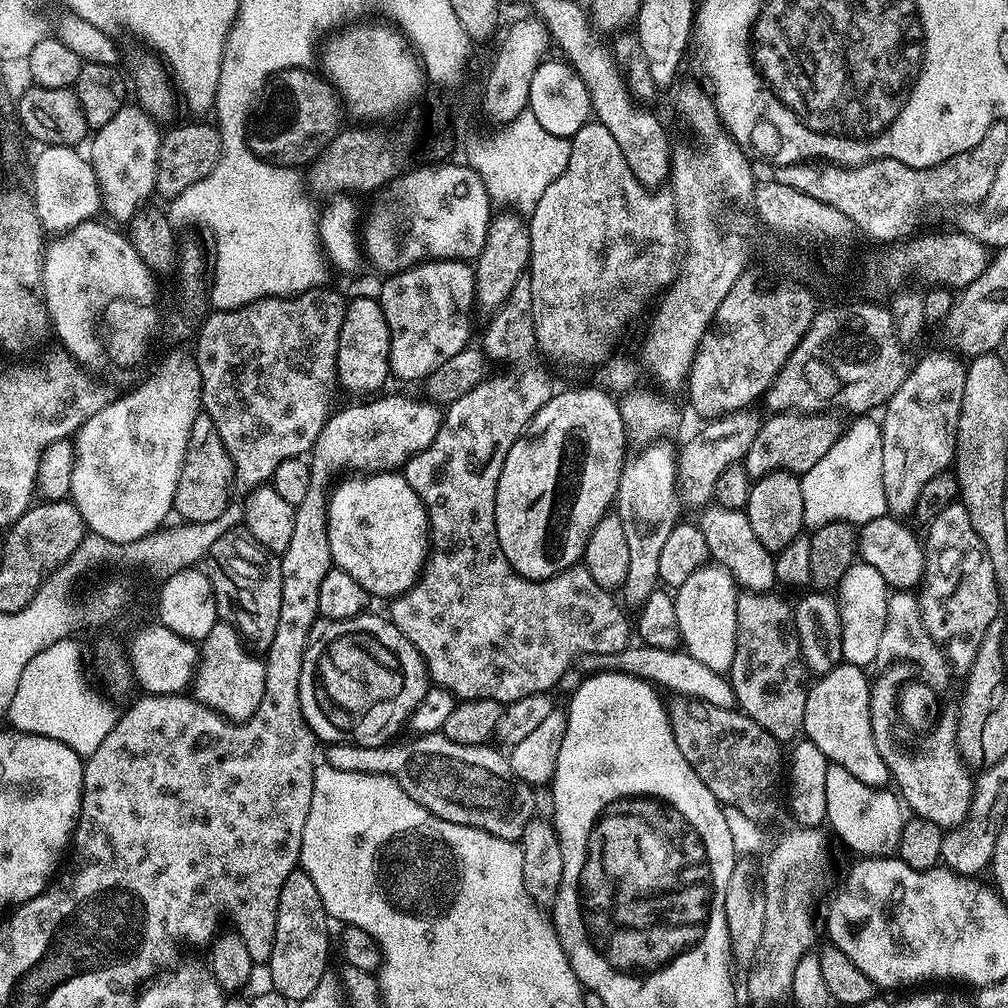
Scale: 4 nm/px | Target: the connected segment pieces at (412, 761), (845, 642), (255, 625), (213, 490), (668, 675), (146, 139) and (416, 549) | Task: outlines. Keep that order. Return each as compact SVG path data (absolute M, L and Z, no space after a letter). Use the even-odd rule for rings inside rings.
M440 732L420 734L412 739L416 740L410 740L406 744L390 742L382 748L357 744L328 744L326 763L334 770L373 772L379 776L389 777L400 784L402 790L410 794L410 798L414 798L414 802L418 802L423 808L430 810L430 814L446 822L486 830L503 840L519 841L524 835L526 826L537 815L536 800L532 797L533 789L530 785L522 782L516 777L514 770L510 770L508 757L499 747L489 746L487 743L459 744Z
M857 562L852 564L850 570L846 570L846 574L840 579L839 592L843 663L867 669L869 666L875 665L882 630L886 626L886 602L890 595L889 586L882 578L882 574L878 574L878 570L874 570L874 566Z
M233 530L210 546L206 571L214 590L217 617L232 625L249 645L257 644L260 650L267 650L270 642L274 642L278 610L282 610L280 556L267 552L247 530Z
M203 410L194 418L194 426L190 426L190 442L186 446L186 458L182 462L182 474L178 478L178 490L174 494L172 503L175 515L180 515L181 521L190 524L201 524L202 522L214 522L218 514L226 510L230 503L230 489L233 487L233 466L226 450L223 448L222 440L218 436L214 422Z
M632 644L614 654L598 656L596 664L599 671L630 673L655 687L680 694L679 697L706 701L708 705L718 706L720 709L733 709L736 704L731 681L725 675L710 670L708 666L680 648Z
M125 103L124 107L106 122L106 126L95 129L90 136L92 156L90 163L100 181L106 212L117 220L120 226L127 225L136 213L149 203L156 192L158 178L158 150L160 149L161 129L157 121L135 103Z
M399 471L352 474L328 497L328 541L335 567L346 570L358 586L368 591L369 597L395 598L413 587L420 576L426 557L430 552L428 538L428 512L424 509L414 490Z

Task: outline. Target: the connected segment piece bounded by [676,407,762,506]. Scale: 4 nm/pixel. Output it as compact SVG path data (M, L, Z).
M751 407L741 408L739 412L726 412L707 421L708 424L697 436L692 436L684 445L679 445L676 460L676 480L685 505L704 506L714 497L714 482L726 466L743 461L750 450L750 442L758 438L762 416L752 412Z

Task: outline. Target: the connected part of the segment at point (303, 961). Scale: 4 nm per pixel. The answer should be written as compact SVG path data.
M297 870L286 878L278 898L278 922L274 926L274 946L266 962L268 976L272 979L271 991L282 994L287 1000L299 1002L310 998L322 982L328 964L328 924L330 917L324 901L308 875Z

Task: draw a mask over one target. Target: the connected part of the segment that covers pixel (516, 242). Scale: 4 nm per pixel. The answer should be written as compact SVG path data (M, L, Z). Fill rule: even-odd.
M497 211L488 224L486 246L474 262L476 273L476 303L482 309L495 310L504 304L514 288L514 282L526 275L530 262L530 230L528 220L519 211Z

